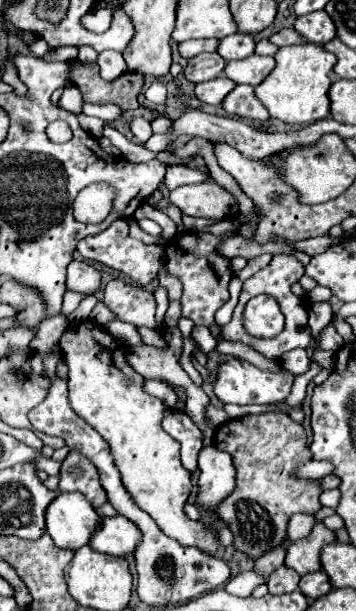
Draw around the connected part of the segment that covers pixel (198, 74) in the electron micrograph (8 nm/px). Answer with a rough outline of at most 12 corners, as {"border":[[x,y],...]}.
{"border":[[199,54],[187,62],[189,82],[219,78],[225,60],[219,54]]}

